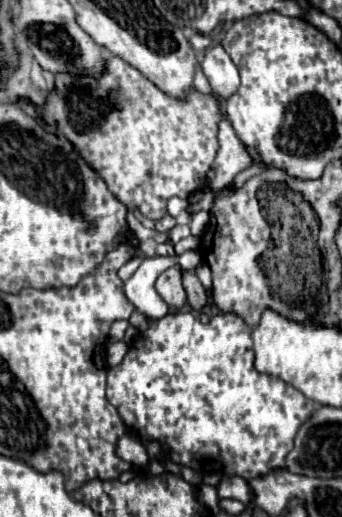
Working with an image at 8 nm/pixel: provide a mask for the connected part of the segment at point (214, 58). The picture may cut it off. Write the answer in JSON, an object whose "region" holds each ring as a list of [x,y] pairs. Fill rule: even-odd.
{"region":[[[220,44],[206,50],[206,56],[200,66],[202,66],[214,94],[218,94],[222,100],[230,98],[238,90],[238,86],[240,86],[238,68],[234,66],[234,62],[230,60],[230,56],[226,54],[226,50]]]}

